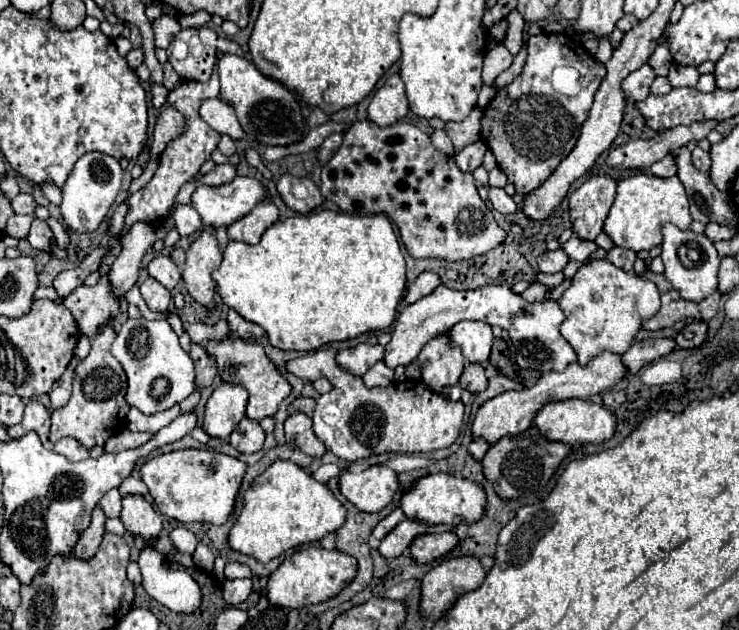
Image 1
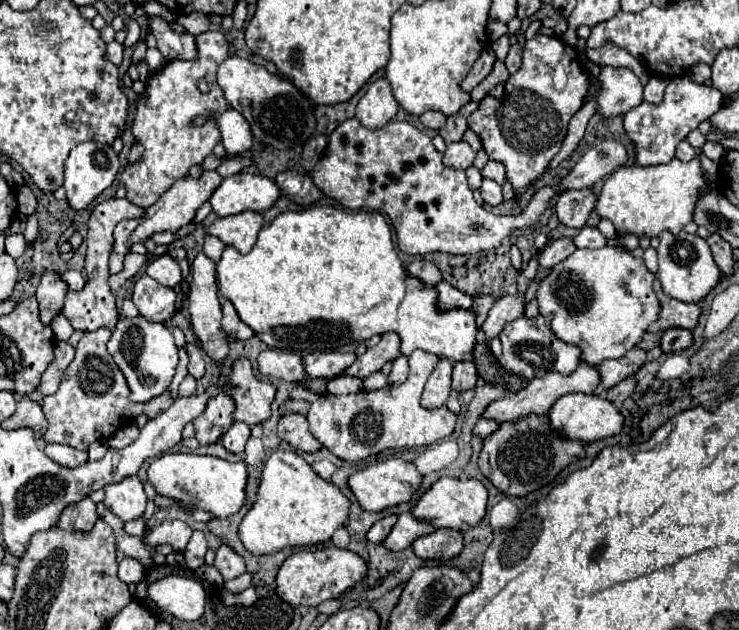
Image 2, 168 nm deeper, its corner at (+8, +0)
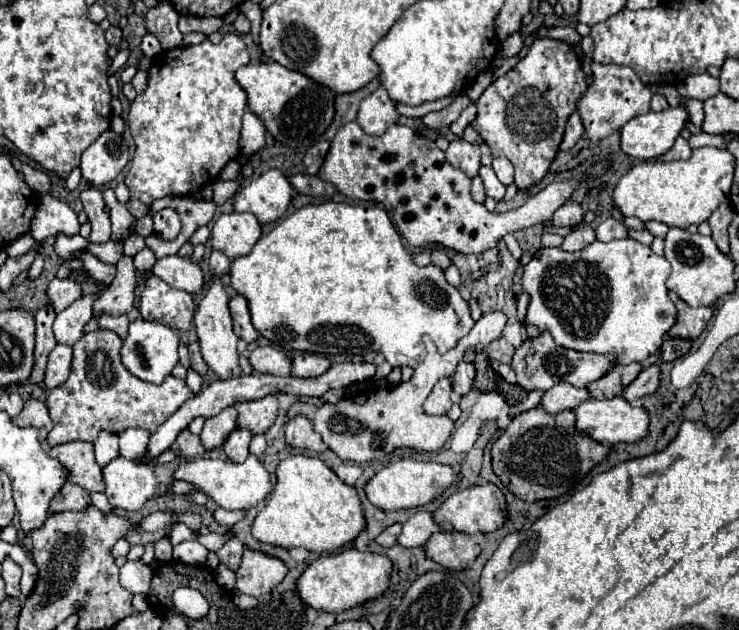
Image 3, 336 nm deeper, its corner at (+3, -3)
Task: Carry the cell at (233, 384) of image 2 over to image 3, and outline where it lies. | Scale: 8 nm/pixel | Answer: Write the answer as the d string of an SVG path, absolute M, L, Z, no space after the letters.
M265 396L253 402L237 402L235 410L239 412L239 428L249 430L251 434L263 434L277 418L277 396Z

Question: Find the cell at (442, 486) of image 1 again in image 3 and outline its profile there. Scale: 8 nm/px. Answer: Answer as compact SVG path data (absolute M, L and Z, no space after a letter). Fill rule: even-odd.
M483 482L477 484L473 488L455 492L453 496L449 496L447 500L443 500L443 504L439 506L439 510L433 514L437 524L441 524L445 530L449 532L463 532L463 534L475 534L475 532L495 532L499 530L505 520L505 496L503 492L491 484L491 482ZM499 502L499 504L497 504ZM499 506L499 508L497 508Z

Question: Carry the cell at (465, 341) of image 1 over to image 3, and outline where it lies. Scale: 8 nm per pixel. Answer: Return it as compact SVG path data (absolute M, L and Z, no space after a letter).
M345 202L303 206L267 236L261 236L247 256L235 258L229 274L231 286L249 300L251 320L257 332L287 352L301 350L325 356L379 352L391 366L417 368L425 356L425 344L421 340L425 334L445 354L475 324L467 302L445 280L443 270L435 264L417 266L413 262L389 214L381 206L365 208L363 204L353 206Z

